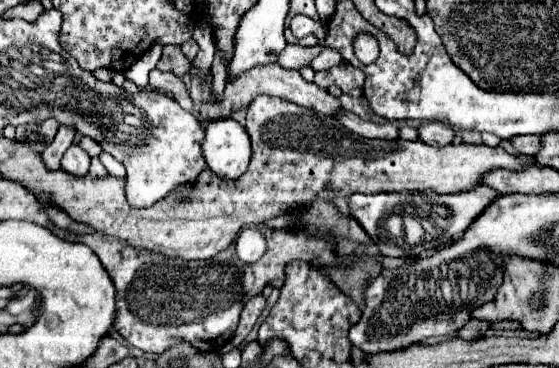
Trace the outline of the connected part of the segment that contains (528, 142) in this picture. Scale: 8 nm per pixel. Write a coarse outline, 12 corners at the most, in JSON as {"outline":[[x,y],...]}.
{"outline":[[520,136],[510,140],[526,156],[536,156],[540,138]]}

